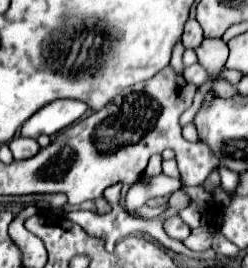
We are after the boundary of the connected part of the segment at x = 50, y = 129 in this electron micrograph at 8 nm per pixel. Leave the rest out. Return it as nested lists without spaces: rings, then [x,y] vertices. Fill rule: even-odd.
[[[53,100],[51,104],[47,104],[47,108],[35,112],[35,116],[27,120],[27,124],[23,124],[21,134],[27,138],[39,138],[41,134],[53,136],[55,132],[85,116],[87,110],[89,106],[79,100]]]

